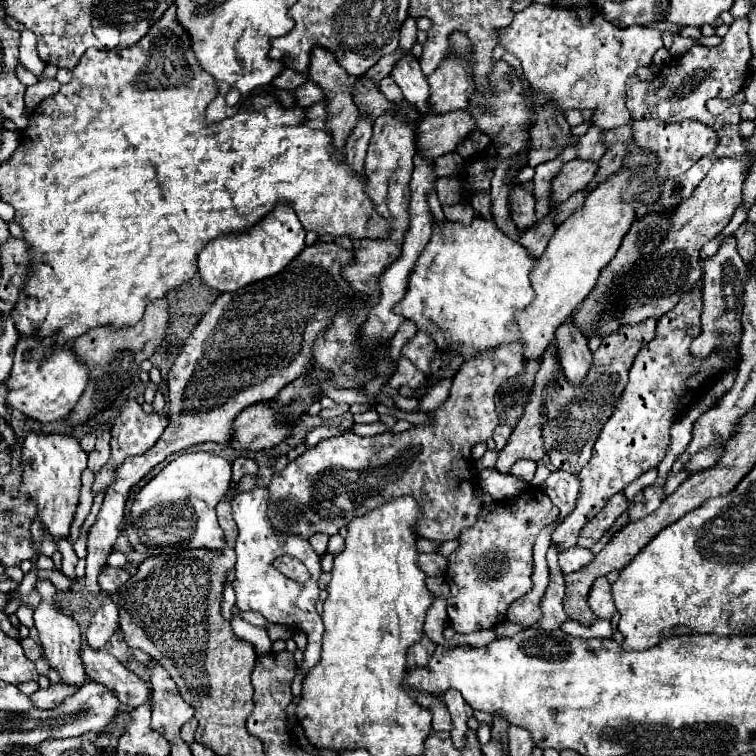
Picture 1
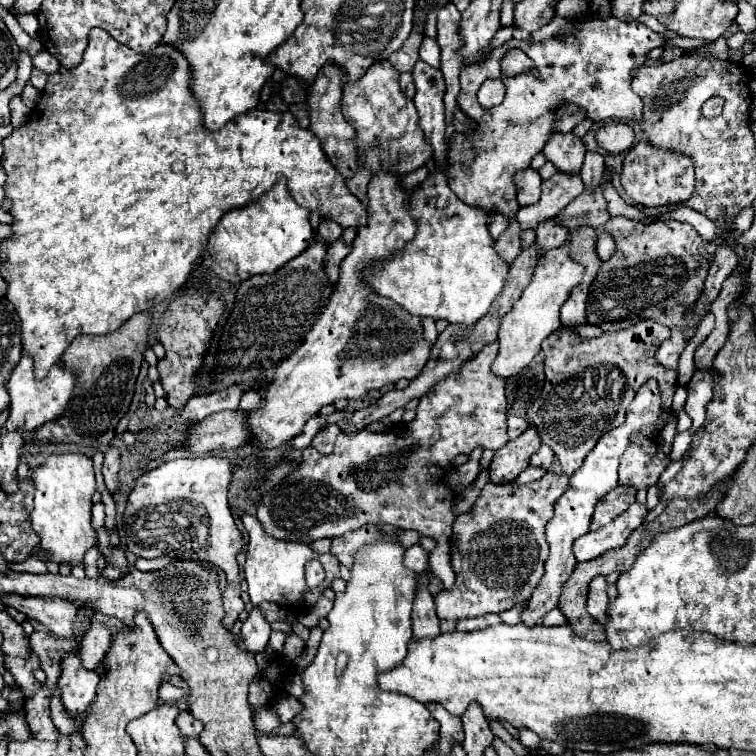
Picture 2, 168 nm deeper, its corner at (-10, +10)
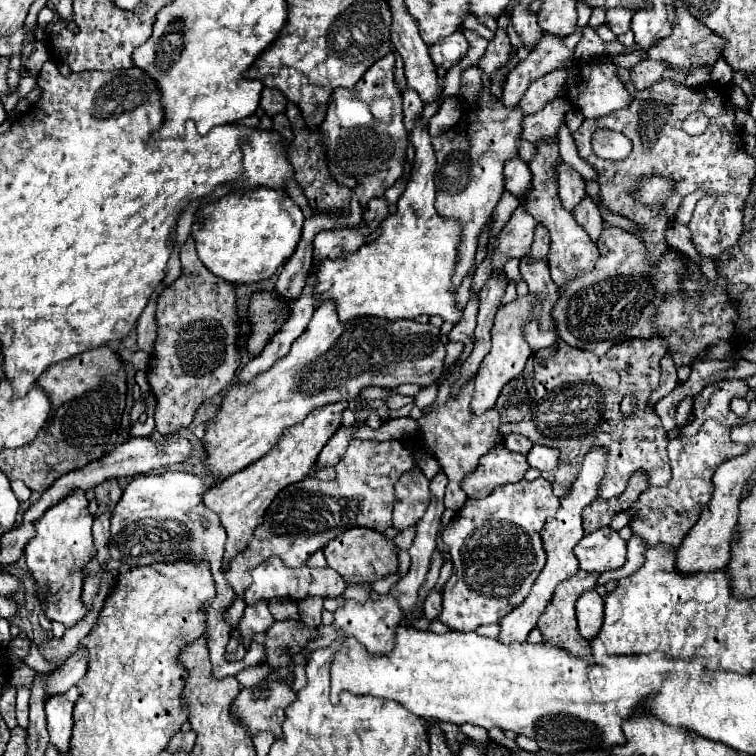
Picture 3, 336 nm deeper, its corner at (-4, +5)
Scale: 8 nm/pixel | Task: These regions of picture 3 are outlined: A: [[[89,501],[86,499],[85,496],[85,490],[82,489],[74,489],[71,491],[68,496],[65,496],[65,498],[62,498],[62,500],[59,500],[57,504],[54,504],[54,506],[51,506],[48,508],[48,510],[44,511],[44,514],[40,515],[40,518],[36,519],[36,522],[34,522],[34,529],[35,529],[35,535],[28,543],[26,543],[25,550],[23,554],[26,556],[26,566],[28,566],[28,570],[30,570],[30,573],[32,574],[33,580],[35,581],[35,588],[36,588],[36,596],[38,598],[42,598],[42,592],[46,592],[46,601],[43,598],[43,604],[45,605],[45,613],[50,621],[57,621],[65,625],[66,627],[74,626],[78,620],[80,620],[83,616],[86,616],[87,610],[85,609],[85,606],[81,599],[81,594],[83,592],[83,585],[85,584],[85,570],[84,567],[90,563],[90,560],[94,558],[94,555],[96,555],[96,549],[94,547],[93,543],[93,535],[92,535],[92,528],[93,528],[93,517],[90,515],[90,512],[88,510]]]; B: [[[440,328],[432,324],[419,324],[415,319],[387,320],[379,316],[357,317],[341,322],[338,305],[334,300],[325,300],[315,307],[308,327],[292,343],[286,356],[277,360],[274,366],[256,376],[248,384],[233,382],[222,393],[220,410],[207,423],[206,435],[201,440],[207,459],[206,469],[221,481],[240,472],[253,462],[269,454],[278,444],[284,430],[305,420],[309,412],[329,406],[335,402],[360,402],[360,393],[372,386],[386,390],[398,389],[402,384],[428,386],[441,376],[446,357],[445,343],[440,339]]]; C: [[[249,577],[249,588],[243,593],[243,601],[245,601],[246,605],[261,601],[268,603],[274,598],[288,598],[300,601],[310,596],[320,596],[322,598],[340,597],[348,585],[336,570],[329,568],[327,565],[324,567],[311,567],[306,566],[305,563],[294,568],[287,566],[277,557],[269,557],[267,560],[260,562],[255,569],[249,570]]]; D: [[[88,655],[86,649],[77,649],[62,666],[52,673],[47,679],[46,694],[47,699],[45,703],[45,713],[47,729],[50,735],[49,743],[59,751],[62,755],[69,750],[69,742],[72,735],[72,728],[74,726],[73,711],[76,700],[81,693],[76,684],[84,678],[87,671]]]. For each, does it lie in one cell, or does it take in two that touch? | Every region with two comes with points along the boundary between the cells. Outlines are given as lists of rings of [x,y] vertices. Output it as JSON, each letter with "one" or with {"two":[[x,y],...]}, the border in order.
{"A":"one","B":"one","C":"one","D":{"two":[[75,687],[70,687],[64,693],[53,694],[47,697]]}}

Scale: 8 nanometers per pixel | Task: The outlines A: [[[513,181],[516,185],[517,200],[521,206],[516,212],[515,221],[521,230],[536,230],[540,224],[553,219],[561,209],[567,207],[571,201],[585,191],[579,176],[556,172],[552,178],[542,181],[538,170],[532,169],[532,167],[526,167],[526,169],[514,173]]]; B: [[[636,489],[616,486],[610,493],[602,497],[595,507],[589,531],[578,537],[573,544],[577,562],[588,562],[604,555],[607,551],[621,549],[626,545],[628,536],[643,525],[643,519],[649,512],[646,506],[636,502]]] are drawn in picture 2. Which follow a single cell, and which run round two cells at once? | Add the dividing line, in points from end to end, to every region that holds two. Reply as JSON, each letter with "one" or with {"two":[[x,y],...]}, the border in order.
{"A":{"two":[[543,181],[540,184],[540,193],[536,202],[521,206]]},"B":{"two":[[635,502],[611,521],[589,531]]}}

